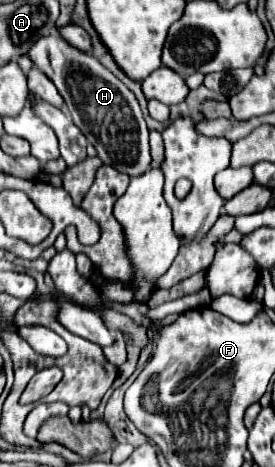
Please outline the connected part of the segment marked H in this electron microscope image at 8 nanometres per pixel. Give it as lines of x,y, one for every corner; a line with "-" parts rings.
58,34
38,38
28,56
34,66
40,68
54,82
66,102
74,124
82,130
82,134
86,134
88,142
96,148
98,158
104,164
128,174
130,178
150,170
148,128
142,118
142,110
134,94
114,74
110,74
90,54
72,48

